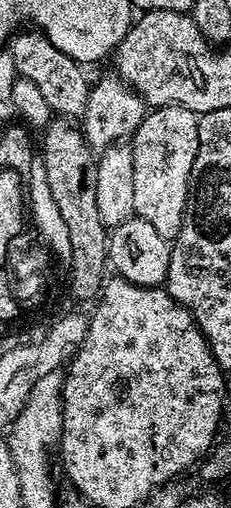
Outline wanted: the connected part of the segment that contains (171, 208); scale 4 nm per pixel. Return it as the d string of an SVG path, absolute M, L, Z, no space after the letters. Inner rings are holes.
M178 104L166 108L153 108L146 111L145 117L131 135L133 166L135 168L135 213L140 219L151 222L159 234L170 242L177 239L185 221L185 200L189 196L189 179L195 154L199 150L198 113L187 110Z

